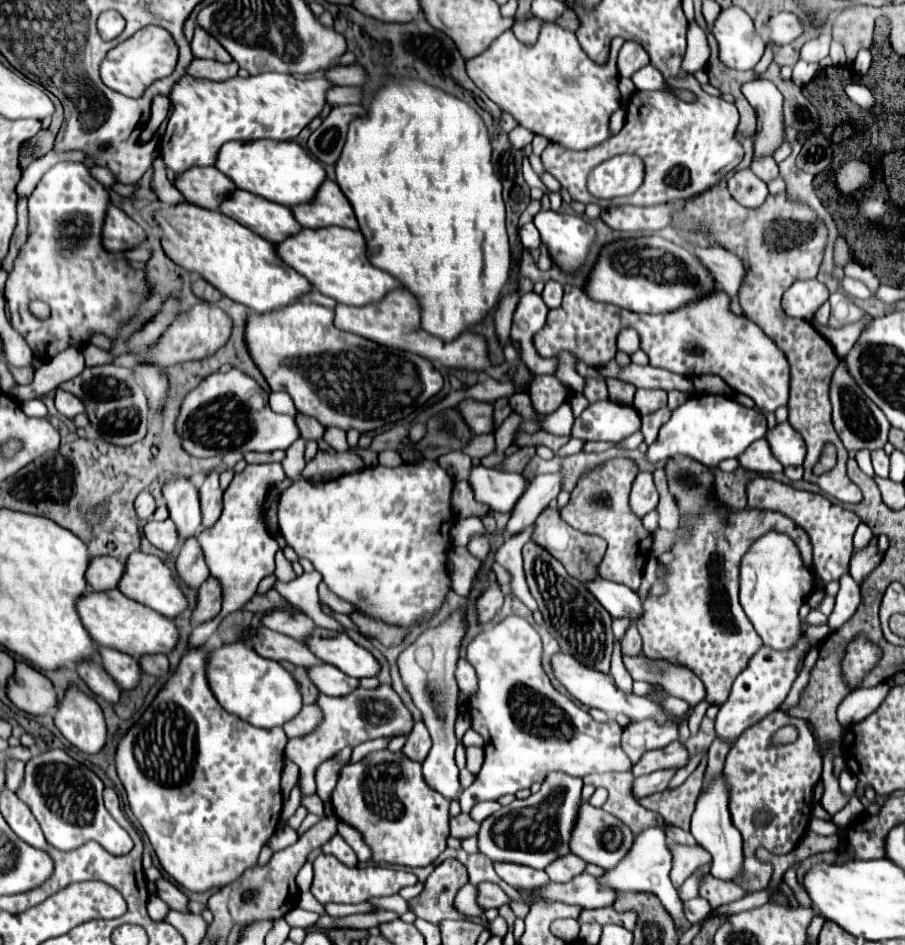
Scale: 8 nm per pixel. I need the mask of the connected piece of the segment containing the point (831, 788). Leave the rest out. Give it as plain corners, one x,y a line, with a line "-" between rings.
834,742
832,749
822,757
822,779
825,782
825,794
821,798
821,804
829,814
837,814
837,810
841,810
849,802
849,796
845,796
841,792
837,776
833,774
833,758
841,754
841,751
841,742

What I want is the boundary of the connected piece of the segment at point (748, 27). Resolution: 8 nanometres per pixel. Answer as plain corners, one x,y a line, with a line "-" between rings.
739,6
721,10
711,26
711,34
719,44
719,60
727,68
751,70
765,52
765,44
755,32
753,20

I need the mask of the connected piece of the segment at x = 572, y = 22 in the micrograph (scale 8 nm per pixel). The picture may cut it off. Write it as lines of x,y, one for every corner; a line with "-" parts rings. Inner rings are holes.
565,10
557,20
555,20
561,28
565,28
565,30
575,30
577,28
577,16
575,16
575,12
573,10

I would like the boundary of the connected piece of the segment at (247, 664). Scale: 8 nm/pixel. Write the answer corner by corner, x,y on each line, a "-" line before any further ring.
243,642
223,644
207,652
207,682
219,704
259,728
283,726
301,710
301,694
293,676
275,660
261,658

